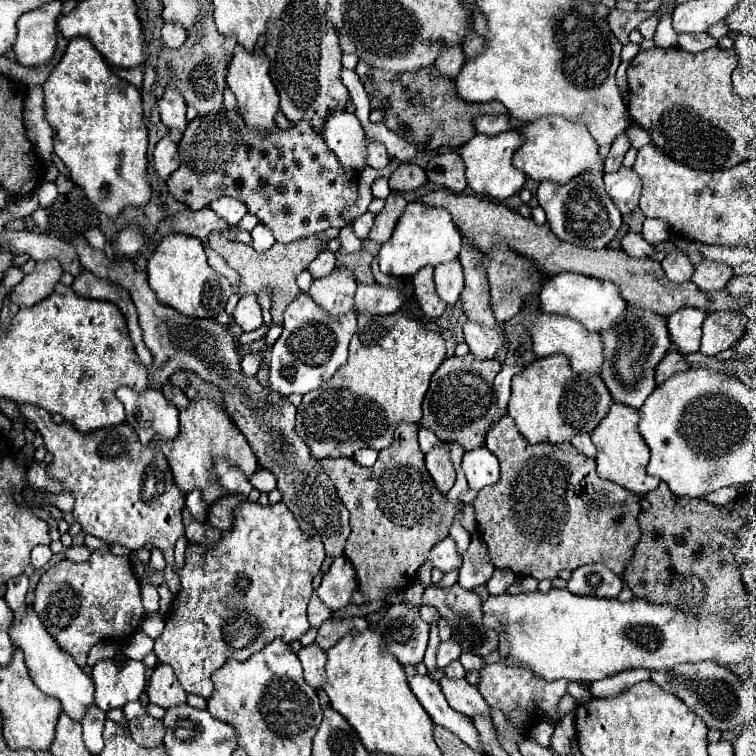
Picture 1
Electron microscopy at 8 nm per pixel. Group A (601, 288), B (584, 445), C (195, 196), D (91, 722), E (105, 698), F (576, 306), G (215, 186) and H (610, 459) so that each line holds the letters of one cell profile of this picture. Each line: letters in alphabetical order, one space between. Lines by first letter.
A F
B
C G
D
E
H

